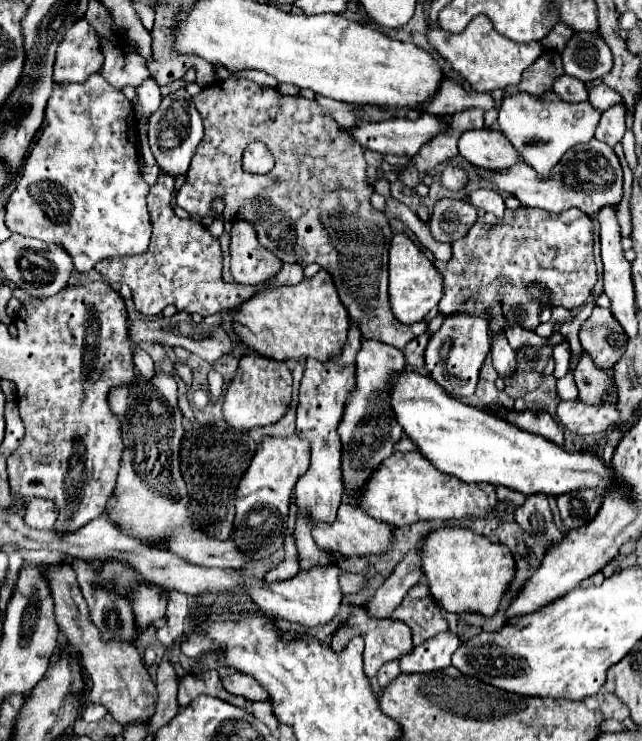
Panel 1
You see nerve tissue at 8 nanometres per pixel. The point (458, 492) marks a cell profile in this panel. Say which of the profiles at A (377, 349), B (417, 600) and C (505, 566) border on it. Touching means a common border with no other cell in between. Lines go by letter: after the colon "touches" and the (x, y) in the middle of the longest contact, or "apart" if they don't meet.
A: touches (371, 476)
B: apart
C: touches (440, 526)

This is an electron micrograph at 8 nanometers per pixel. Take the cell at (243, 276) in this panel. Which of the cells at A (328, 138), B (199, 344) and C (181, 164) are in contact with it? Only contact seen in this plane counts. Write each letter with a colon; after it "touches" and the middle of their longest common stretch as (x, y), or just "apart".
A: touches (259, 240)
B: apart
C: apart

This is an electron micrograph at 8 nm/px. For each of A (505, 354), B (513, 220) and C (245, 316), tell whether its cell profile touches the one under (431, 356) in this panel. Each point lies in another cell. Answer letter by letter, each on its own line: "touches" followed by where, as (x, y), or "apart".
A: touches (490, 344)
B: touches (467, 314)
C: apart

